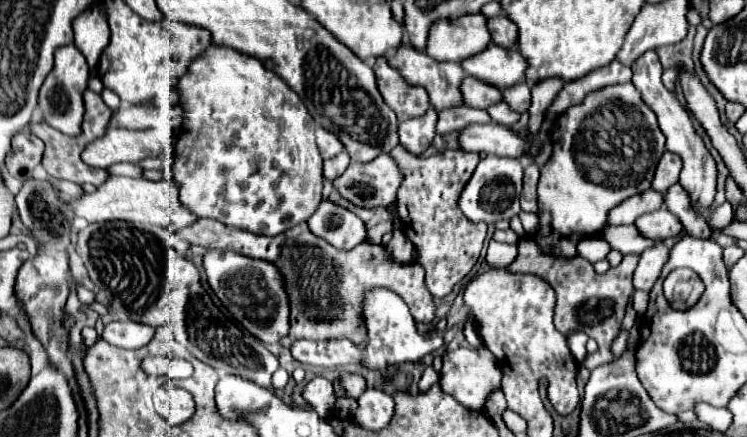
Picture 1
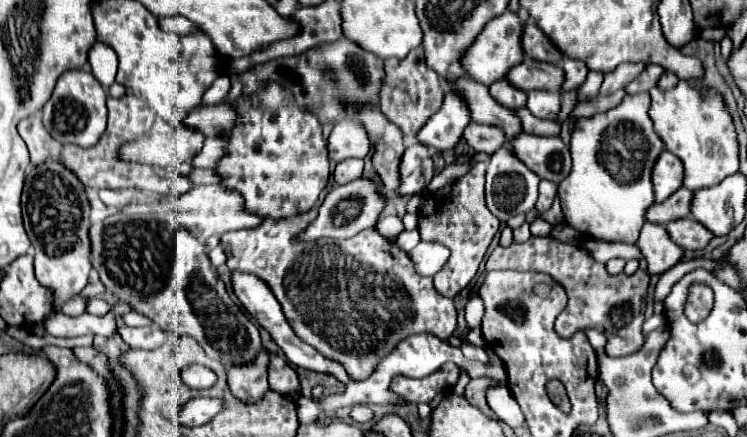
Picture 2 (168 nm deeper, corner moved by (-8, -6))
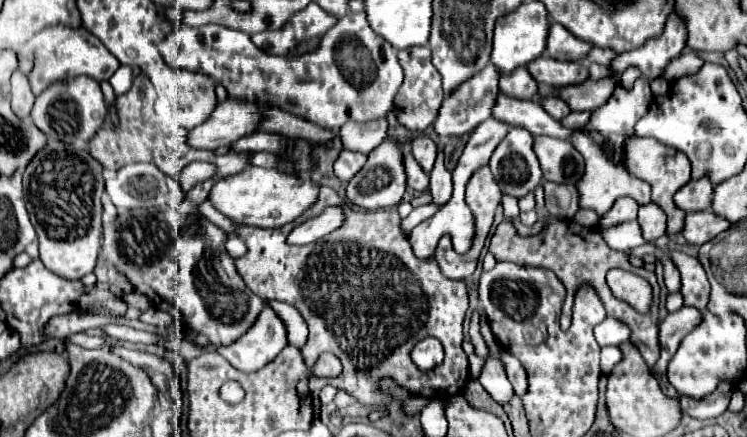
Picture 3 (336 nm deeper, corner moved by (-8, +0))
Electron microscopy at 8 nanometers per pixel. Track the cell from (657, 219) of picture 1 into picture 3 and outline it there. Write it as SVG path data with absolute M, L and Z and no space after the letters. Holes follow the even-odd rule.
M697 211L697 213L687 213L685 215L685 227L683 227L683 237L689 245L703 245L717 237L717 233L729 229L731 223L725 221L723 217L717 217L715 213L707 211Z

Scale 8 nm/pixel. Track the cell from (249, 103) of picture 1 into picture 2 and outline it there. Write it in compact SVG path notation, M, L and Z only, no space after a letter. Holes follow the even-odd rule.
M269 83L269 87L265 87L265 91L261 89L255 97L245 97L241 101L233 99L233 105L239 113L239 119L237 125L227 133L229 155L217 165L219 175L225 177L223 185L237 189L245 197L245 207L261 217L289 217L317 207L319 195L327 187L331 173L321 123L309 115L309 111L303 111L293 95L281 91L277 83Z

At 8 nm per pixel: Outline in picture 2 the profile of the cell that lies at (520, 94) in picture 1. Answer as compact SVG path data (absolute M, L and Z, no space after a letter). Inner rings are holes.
M529 91L527 109L539 119L555 121L561 111L561 95L557 91Z

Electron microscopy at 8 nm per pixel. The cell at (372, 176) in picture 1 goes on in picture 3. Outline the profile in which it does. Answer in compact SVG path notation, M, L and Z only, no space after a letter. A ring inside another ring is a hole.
M417 135L411 141L411 151L413 151L415 161L421 165L421 169L429 175L431 169L433 169L435 157L437 157L437 145L435 145L435 141L431 137L427 137L427 135Z

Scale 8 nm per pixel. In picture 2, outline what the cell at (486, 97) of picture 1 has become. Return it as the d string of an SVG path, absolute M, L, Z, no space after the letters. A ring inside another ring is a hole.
M501 79L501 81L493 83L489 89L491 89L493 99L497 99L503 107L521 109L527 103L527 93L521 91L521 89L517 89L517 87L513 87L507 79Z

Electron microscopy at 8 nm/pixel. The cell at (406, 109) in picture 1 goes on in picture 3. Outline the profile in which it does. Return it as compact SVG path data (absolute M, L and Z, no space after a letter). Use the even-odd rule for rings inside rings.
M407 47L397 53L397 59L399 59L399 65L403 67L405 81L395 95L393 113L399 121L399 125L403 125L405 129L409 129L413 133L425 131L427 127L433 125L437 111L441 107L441 101L445 97L443 89L441 89L441 75L437 73L437 69L433 69L429 47Z

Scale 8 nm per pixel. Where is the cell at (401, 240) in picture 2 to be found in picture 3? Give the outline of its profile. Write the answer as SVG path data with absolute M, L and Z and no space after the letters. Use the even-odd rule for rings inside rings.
M438 150L437 158L435 161L435 167L431 171L431 195L433 195L433 201L441 201L441 205L445 205L445 201L449 201L451 197L451 191L453 191L453 185L451 185L451 177L449 177L449 171L444 166L444 153L442 150Z

